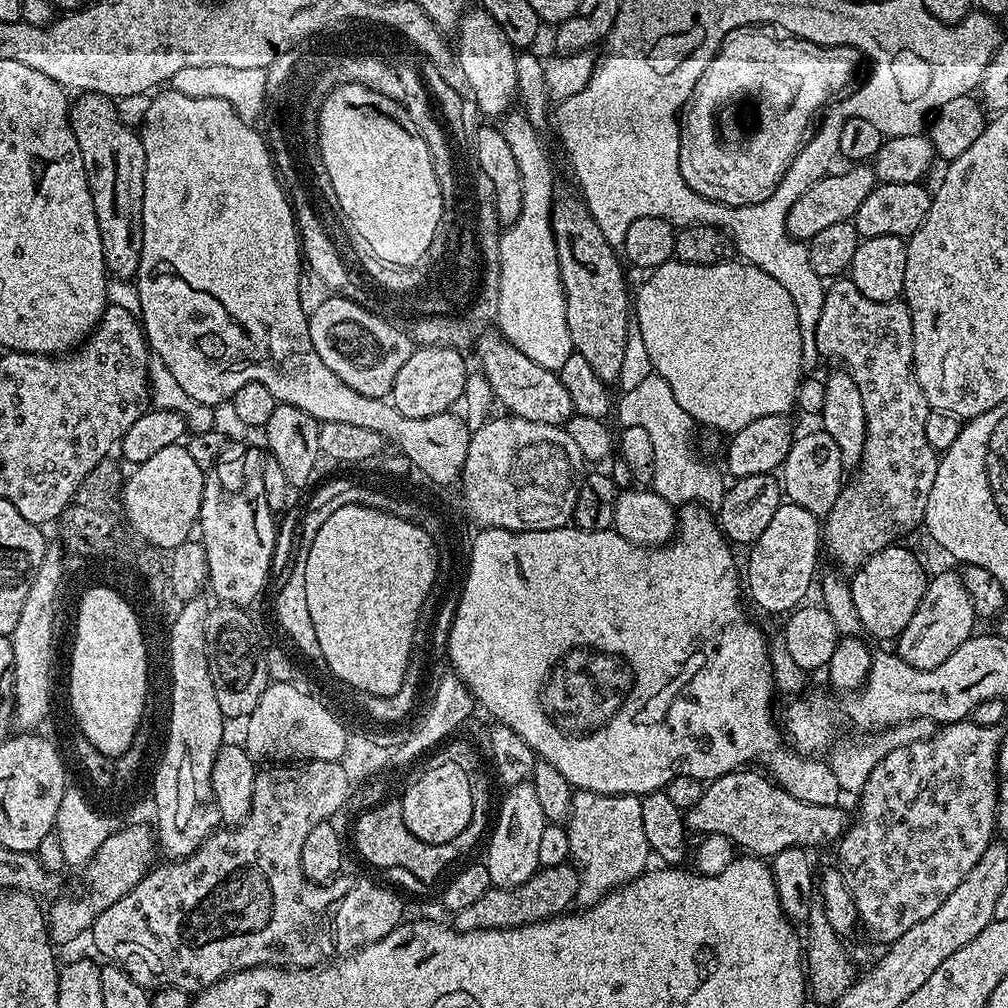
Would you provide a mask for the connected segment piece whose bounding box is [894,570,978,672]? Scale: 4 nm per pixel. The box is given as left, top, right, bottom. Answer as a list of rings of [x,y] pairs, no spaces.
[[[959,571],[940,572],[929,579],[922,602],[918,602],[918,610],[914,610],[914,618],[910,618],[906,630],[902,630],[895,641],[895,655],[923,672],[934,670],[934,666],[942,666],[942,662],[962,646],[962,642],[974,635],[975,628],[972,627],[975,624],[978,624],[978,617],[970,594],[966,594],[966,586],[960,581]]]

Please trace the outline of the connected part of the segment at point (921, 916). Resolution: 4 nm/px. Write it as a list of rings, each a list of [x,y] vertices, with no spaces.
[[[971,722],[946,724],[937,727],[936,733],[925,740],[910,742],[908,746],[898,746],[898,750],[890,750],[890,754],[886,754],[886,758],[882,758],[882,762],[878,762],[878,766],[870,770],[870,778],[866,778],[863,788],[858,793],[860,813],[854,816],[848,825],[847,832],[838,841],[838,849],[840,848],[838,867],[850,894],[854,897],[854,906],[860,915],[860,924],[868,931],[870,939],[881,940],[881,945],[887,946],[892,941],[902,938],[902,934],[906,934],[910,926],[918,926],[918,922],[930,918],[930,914],[934,914],[934,910],[938,910],[942,902],[946,902],[946,898],[950,898],[950,894],[958,890],[966,874],[970,874],[970,870],[978,866],[978,858],[982,858],[988,845],[993,843],[998,832],[996,826],[996,804],[1000,800],[998,769],[1000,743],[1006,738],[1004,730],[1000,726],[991,728],[990,726],[978,726]]]

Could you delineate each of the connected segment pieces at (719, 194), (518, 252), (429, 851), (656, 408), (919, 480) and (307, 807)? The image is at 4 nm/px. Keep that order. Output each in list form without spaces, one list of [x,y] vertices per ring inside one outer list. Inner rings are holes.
[[[747,24],[730,30],[730,34],[726,34],[724,39],[724,50],[720,52],[720,56],[712,59],[706,70],[702,70],[702,78],[698,78],[678,117],[680,169],[682,178],[686,178],[686,186],[690,186],[690,190],[702,194],[707,200],[715,200],[717,204],[729,204],[731,208],[757,204],[770,198],[778,182],[782,182],[782,174],[790,170],[790,162],[808,143],[810,133],[826,105],[833,98],[839,97],[849,87],[847,84],[855,78],[856,71],[860,68],[860,60],[862,61],[862,53],[856,48],[845,44],[815,44],[812,40],[803,40],[791,34],[781,35],[773,24]],[[748,93],[758,98],[753,108],[743,99]],[[741,109],[746,110],[745,115],[752,110],[755,117],[760,116],[757,133],[740,148],[732,142],[722,144],[716,134],[716,116],[720,110],[729,115],[728,118],[720,119],[718,126],[724,135],[734,138],[738,128],[736,117],[741,114]]]
[[[509,110],[505,112],[503,116],[499,117],[498,127],[502,138],[506,138],[506,142],[510,142],[510,151],[514,153],[514,159],[518,162],[518,174],[522,174],[522,214],[518,214],[518,218],[513,224],[507,225],[500,233],[501,284],[500,293],[498,294],[498,312],[494,324],[498,331],[500,331],[515,348],[522,350],[522,354],[526,354],[526,358],[538,362],[538,366],[546,366],[547,368],[558,370],[562,366],[562,362],[566,362],[566,358],[570,358],[570,354],[574,349],[572,347],[570,332],[567,330],[567,299],[564,297],[564,287],[562,286],[562,278],[560,277],[558,254],[556,253],[556,239],[552,233],[552,206],[554,203],[552,191],[556,188],[556,176],[552,173],[552,160],[548,157],[548,152],[544,149],[543,142],[540,141],[541,133],[524,117],[523,111]]]
[[[399,803],[380,804],[377,808],[366,809],[357,818],[352,840],[356,843],[361,858],[376,868],[401,868],[416,880],[436,880],[463,852],[468,852],[475,846],[476,839],[481,839],[485,835],[480,829],[480,820],[490,820],[490,816],[480,816],[480,812],[484,812],[484,804],[480,804],[480,808],[475,808],[474,811],[476,824],[468,824],[466,830],[458,834],[458,838],[441,844],[427,844],[414,838],[414,834],[406,830],[406,822],[400,813]]]
[[[653,374],[643,379],[634,390],[621,391],[614,404],[614,416],[621,420],[624,428],[642,427],[650,434],[651,445],[654,446],[651,491],[657,492],[674,506],[703,504],[712,510],[719,509],[726,491],[725,477],[719,467],[711,468],[700,461],[700,456],[692,445],[694,422],[690,414],[686,414],[686,410],[678,406],[666,378]]]
[[[836,278],[825,287],[824,301],[822,302],[822,318],[818,318],[818,330],[816,331],[816,345],[820,351],[820,356],[837,356],[841,360],[841,365],[846,366],[846,370],[854,378],[854,386],[858,386],[858,394],[862,394],[862,410],[866,410],[866,442],[864,443],[864,453],[860,459],[858,467],[855,469],[852,481],[850,479],[843,485],[838,494],[837,501],[834,502],[833,509],[823,517],[822,520],[822,548],[833,560],[837,569],[849,568],[855,570],[861,568],[874,554],[878,554],[884,548],[895,545],[896,540],[903,532],[908,532],[911,528],[920,528],[924,522],[926,514],[926,502],[930,502],[930,490],[934,486],[934,478],[938,478],[938,466],[940,465],[940,456],[926,442],[926,418],[930,411],[926,398],[922,394],[922,386],[918,386],[916,371],[912,365],[912,355],[914,354],[914,334],[912,333],[912,323],[910,322],[910,310],[903,299],[891,300],[890,302],[874,302],[854,286],[851,278]]]
[[[309,760],[307,762],[292,762],[287,766],[268,766],[265,770],[257,771],[256,781],[254,782],[254,794],[252,795],[252,809],[250,814],[242,821],[241,824],[235,826],[224,826],[219,830],[207,836],[205,840],[193,850],[190,855],[183,858],[173,859],[171,862],[164,862],[168,864],[160,864],[156,869],[153,867],[151,870],[145,871],[143,878],[138,882],[138,886],[134,886],[125,896],[118,898],[118,902],[114,902],[114,906],[110,906],[106,910],[102,910],[102,914],[98,914],[98,918],[92,923],[90,929],[90,937],[96,943],[96,948],[105,957],[105,961],[117,964],[122,971],[126,974],[130,974],[130,978],[134,978],[134,982],[138,982],[138,986],[149,990],[155,990],[163,988],[165,986],[171,986],[173,988],[180,988],[183,992],[189,994],[195,994],[205,988],[209,988],[214,982],[218,982],[222,977],[229,976],[231,972],[241,972],[246,968],[256,968],[259,966],[289,966],[291,968],[315,968],[317,966],[323,966],[329,962],[335,961],[337,958],[343,958],[356,951],[357,948],[364,948],[368,944],[381,940],[386,934],[390,934],[390,930],[394,930],[405,919],[404,916],[404,904],[400,901],[400,896],[396,892],[391,892],[388,888],[383,888],[380,884],[375,884],[372,880],[367,880],[364,876],[344,876],[345,874],[337,875],[335,880],[329,880],[327,884],[313,884],[312,881],[304,877],[304,871],[302,870],[302,842],[306,842],[306,834],[310,834],[310,830],[314,826],[325,823],[332,815],[347,802],[348,796],[350,796],[350,789],[348,786],[346,773],[343,770],[343,766],[339,762],[334,760]]]

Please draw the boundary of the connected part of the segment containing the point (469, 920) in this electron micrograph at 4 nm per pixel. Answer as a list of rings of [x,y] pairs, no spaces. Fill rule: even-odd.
[[[571,863],[540,868],[521,888],[505,890],[495,886],[488,889],[474,906],[456,912],[452,918],[453,927],[460,932],[475,932],[490,928],[510,928],[542,920],[553,914],[560,914],[575,901],[580,885],[579,871]],[[454,920],[454,921],[453,921]]]

